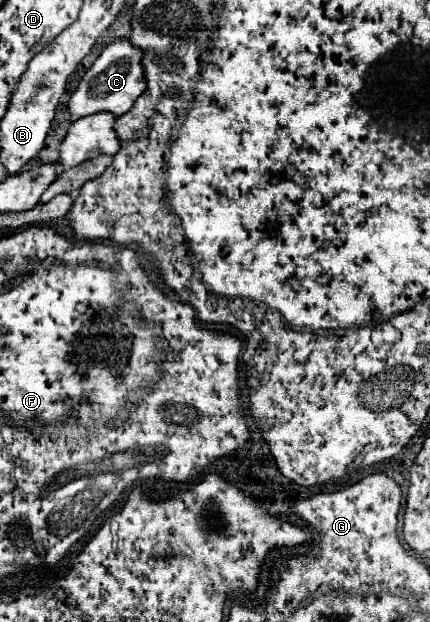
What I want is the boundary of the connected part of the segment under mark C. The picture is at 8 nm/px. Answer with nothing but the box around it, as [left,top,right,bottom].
[67,37,145,117]

